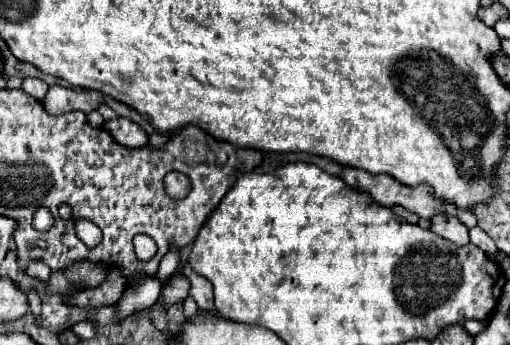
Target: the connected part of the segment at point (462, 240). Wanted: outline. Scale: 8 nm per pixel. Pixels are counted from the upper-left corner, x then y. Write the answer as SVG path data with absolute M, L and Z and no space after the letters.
M438 214L438 218L432 218L432 230L456 246L468 244L468 228L462 226L462 222L458 222L458 218Z

